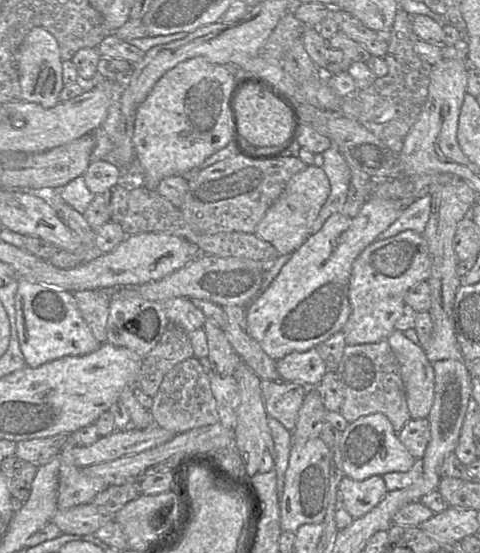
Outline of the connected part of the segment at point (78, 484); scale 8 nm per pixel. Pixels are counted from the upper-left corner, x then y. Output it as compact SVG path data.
M68 437L66 444L59 452L57 506L60 509L89 504L99 492L109 487L104 480L86 475L83 472L84 467L78 467L73 463L74 447L80 446Z

